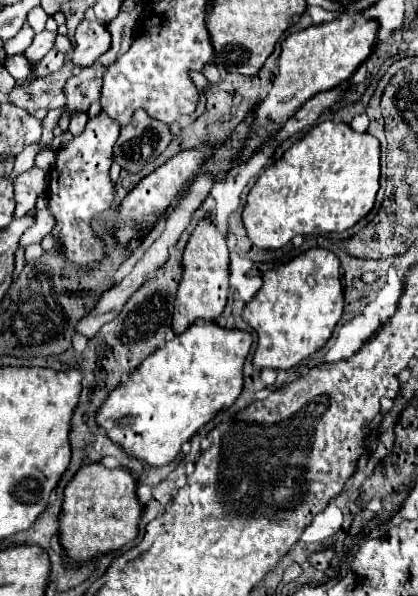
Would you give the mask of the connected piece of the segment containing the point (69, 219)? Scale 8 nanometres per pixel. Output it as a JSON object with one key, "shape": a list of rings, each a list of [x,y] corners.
{"shape":[[[102,111],[100,115],[88,119],[84,131],[74,137],[72,143],[58,151],[58,161],[50,171],[48,209],[56,217],[52,235],[60,241],[68,259],[84,267],[100,261],[104,255],[102,241],[90,229],[90,219],[110,209],[114,199],[114,185],[108,177],[108,169],[112,165],[112,147],[118,139],[118,133],[120,123]]]}

